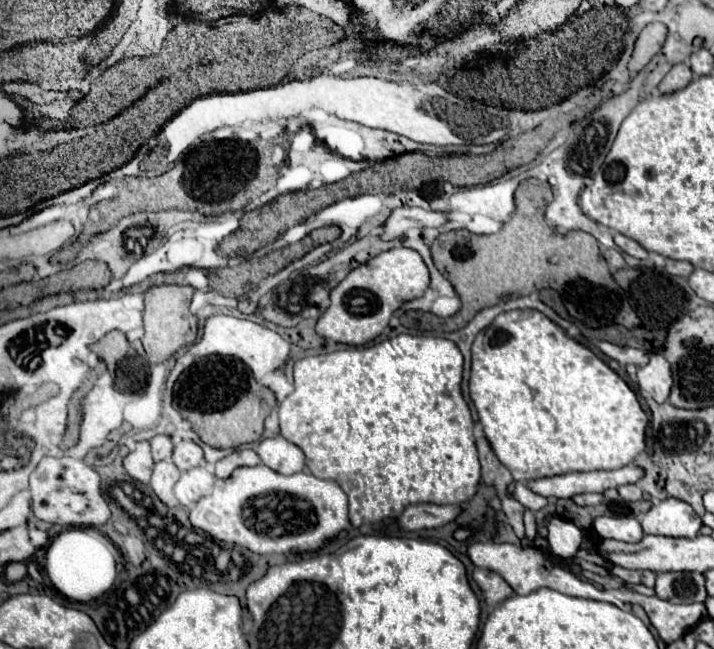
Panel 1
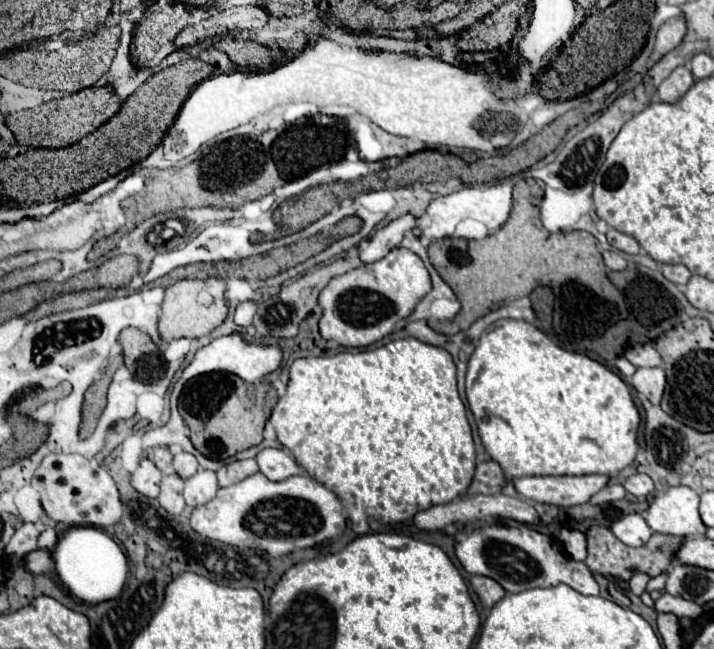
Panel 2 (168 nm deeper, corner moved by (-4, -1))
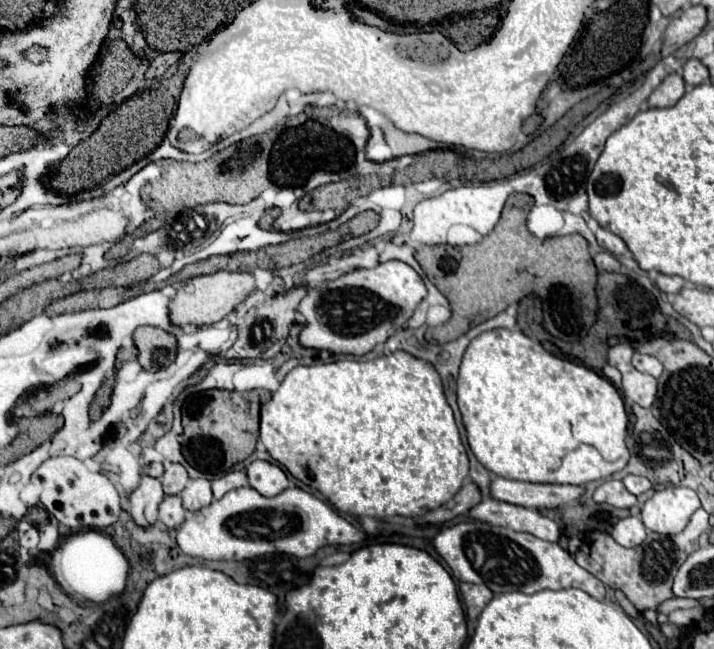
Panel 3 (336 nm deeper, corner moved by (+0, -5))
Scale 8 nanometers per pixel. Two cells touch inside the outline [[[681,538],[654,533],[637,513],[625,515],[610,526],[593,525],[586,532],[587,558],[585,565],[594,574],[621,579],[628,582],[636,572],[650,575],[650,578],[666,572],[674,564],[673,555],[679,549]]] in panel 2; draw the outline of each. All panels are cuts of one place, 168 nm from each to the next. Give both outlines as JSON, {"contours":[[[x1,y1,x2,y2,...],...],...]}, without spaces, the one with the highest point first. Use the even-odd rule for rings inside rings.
{"contours":[[[637,513,621,517,608,528,618,541,622,541,622,544,635,548,645,545,654,534,649,525,645,523,645,519]],[[593,525,586,532,587,558,585,565,594,575,612,577,613,580,621,579,628,582,634,571,647,573,652,578,666,572,670,564,674,564,673,555,679,549,680,542,679,537,654,533,645,545,637,548,629,547,622,544,622,541,618,541,608,526]]]}

